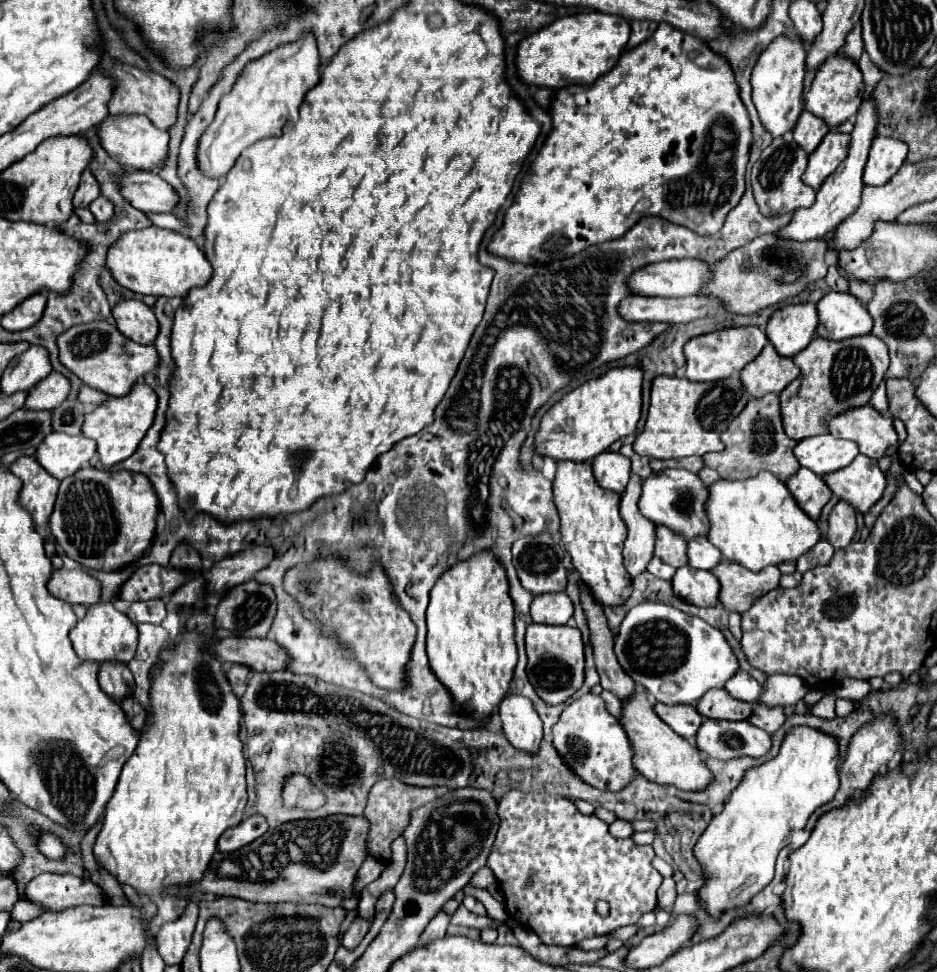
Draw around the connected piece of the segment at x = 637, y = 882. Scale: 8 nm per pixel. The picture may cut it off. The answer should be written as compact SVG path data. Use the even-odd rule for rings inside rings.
M510 791L498 801L498 817L500 829L486 865L494 871L504 891L512 921L536 931L546 945L570 947L586 937L610 933L622 925L634 925L640 915L656 907L656 891L662 885L662 875L652 867L652 859L656 857L652 845L614 839L604 821L596 815L582 815L572 801L560 795ZM600 899L610 903L610 915L606 919L594 911Z

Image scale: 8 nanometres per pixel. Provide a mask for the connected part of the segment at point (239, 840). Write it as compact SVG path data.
M252 815L252 817L244 819L240 825L230 827L228 831L224 831L224 835L220 835L218 851L224 851L224 853L238 851L244 845L252 843L254 839L258 839L260 835L264 835L266 829L268 829L266 819L260 815Z

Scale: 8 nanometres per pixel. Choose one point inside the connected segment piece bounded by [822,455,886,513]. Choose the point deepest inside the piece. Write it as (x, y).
(862, 483)

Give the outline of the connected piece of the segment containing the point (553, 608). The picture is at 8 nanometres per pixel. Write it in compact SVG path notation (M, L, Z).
M564 591L538 595L530 607L532 621L542 625L566 625L574 613L572 601L566 597Z

